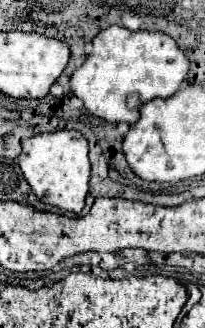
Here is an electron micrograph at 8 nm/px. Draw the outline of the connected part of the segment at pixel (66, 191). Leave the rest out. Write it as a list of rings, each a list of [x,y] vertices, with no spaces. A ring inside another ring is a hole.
[[[53,131],[35,135],[23,141],[23,151],[17,157],[19,169],[33,193],[47,205],[61,207],[71,213],[81,213],[85,207],[85,197],[89,189],[89,159],[87,159],[87,139],[79,131]]]

